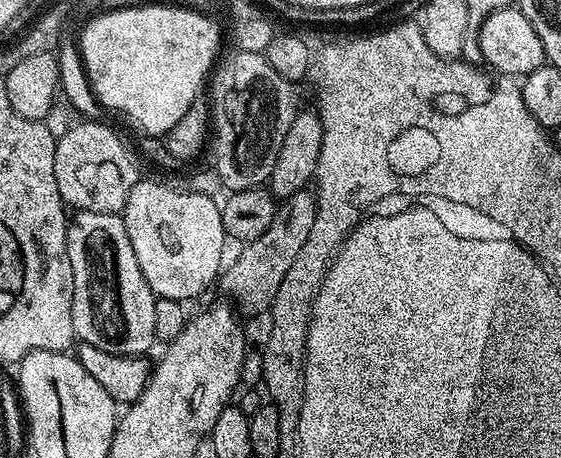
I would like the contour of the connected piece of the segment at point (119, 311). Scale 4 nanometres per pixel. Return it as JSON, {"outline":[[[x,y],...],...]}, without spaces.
{"outline":[[[77,211],[68,225],[68,257],[74,270],[72,317],[76,340],[110,354],[148,354],[152,344],[157,343],[154,306],[158,297],[150,290],[146,278],[142,278],[142,266],[134,258],[123,215]]]}

